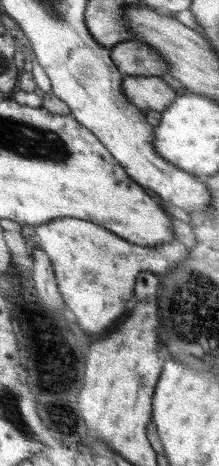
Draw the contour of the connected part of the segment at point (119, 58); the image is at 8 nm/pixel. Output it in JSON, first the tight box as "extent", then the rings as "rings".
{"extent":[112,38,168,77],"rings":[[[135,38],[112,47],[112,59],[123,74],[161,77],[168,72],[168,62],[152,46]]]}

